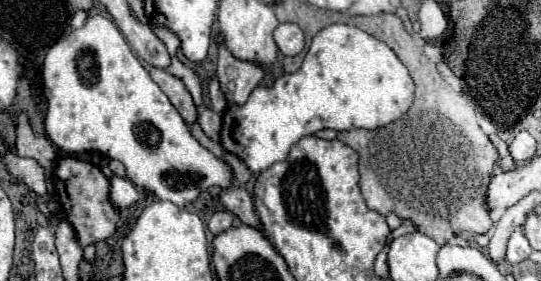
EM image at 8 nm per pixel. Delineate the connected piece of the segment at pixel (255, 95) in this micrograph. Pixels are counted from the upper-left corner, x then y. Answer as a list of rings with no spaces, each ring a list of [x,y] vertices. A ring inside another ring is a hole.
[[[331,24],[317,32],[313,46],[307,50],[301,68],[293,74],[283,74],[271,88],[257,86],[243,106],[227,108],[223,114],[221,144],[225,150],[237,154],[251,172],[263,172],[271,164],[285,160],[289,148],[301,138],[319,130],[355,130],[379,128],[401,118],[413,100],[413,80],[407,68],[397,60],[395,52],[381,40],[349,24]]]

